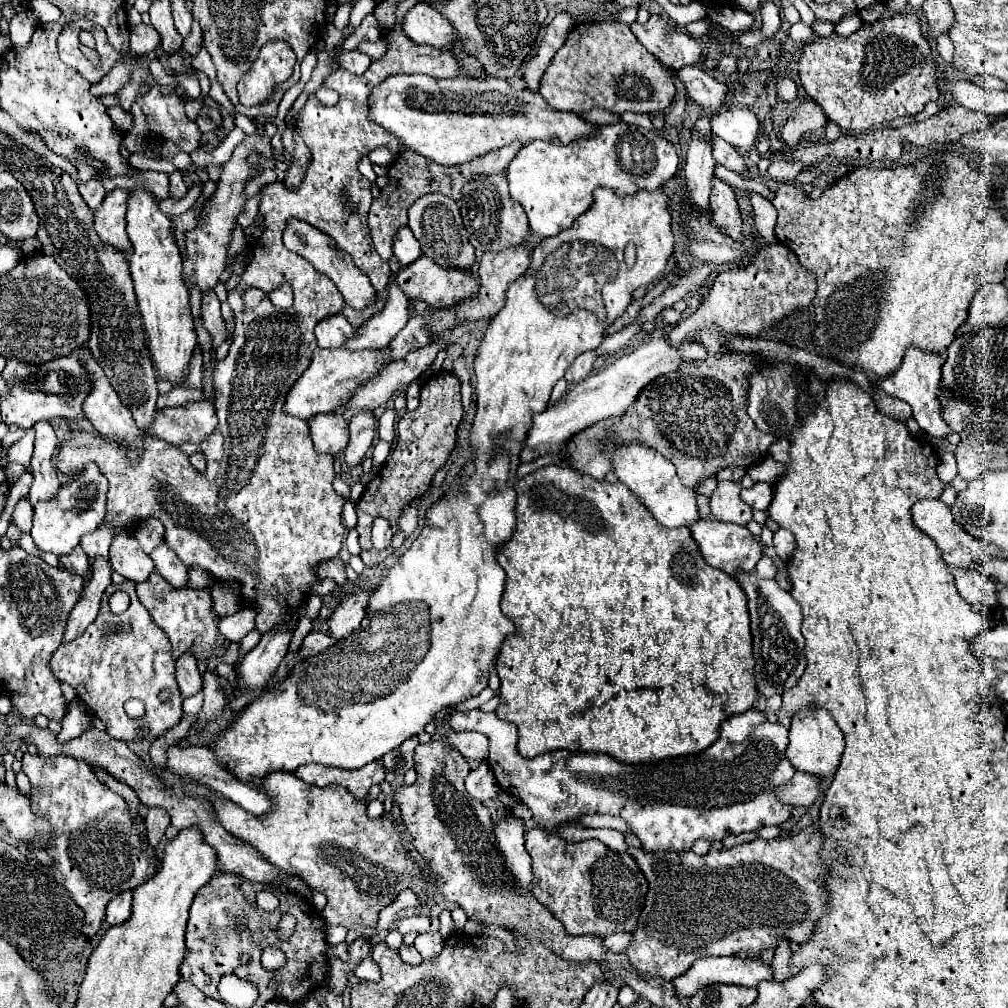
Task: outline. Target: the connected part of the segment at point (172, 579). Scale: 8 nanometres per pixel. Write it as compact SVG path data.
M166 542L158 544L154 550L152 550L152 560L156 564L156 570L158 574L168 582L172 584L174 588L184 588L188 584L188 568L182 564L182 560L176 556L176 552L172 552Z

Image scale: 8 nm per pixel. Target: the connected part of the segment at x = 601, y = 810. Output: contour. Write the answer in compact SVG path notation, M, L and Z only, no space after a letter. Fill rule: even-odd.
M748 710L744 714L732 716L720 724L718 740L708 746L704 752L690 756L676 756L654 762L640 762L628 768L626 762L618 762L602 752L571 752L556 750L536 756L524 758L516 750L518 730L512 722L500 720L494 712L452 712L450 726L456 732L474 730L490 740L490 768L500 784L500 788L512 796L518 796L534 814L534 822L540 828L554 830L558 824L578 820L586 814L610 814L620 816L628 828L640 838L642 848L648 852L684 852L690 850L698 838L708 842L720 842L728 834L740 834L748 830L758 830L760 826L780 826L788 820L792 808L780 804L772 796L772 788L788 782L794 776L792 764L786 758L788 746L788 730L782 724L772 724L760 710Z

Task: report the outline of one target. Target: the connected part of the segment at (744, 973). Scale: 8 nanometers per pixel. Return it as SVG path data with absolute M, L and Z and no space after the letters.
M700 958L696 960L684 976L674 978L674 986L680 998L694 996L700 988L710 984L740 984L756 988L762 980L774 980L772 964L760 958Z

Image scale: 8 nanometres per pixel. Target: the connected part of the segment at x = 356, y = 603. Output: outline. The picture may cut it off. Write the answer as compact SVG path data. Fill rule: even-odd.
M356 592L352 596L348 596L346 600L342 600L334 612L328 618L328 626L330 626L330 636L332 638L344 638L348 636L352 630L360 628L362 618L366 616L366 602L368 602L370 592Z

